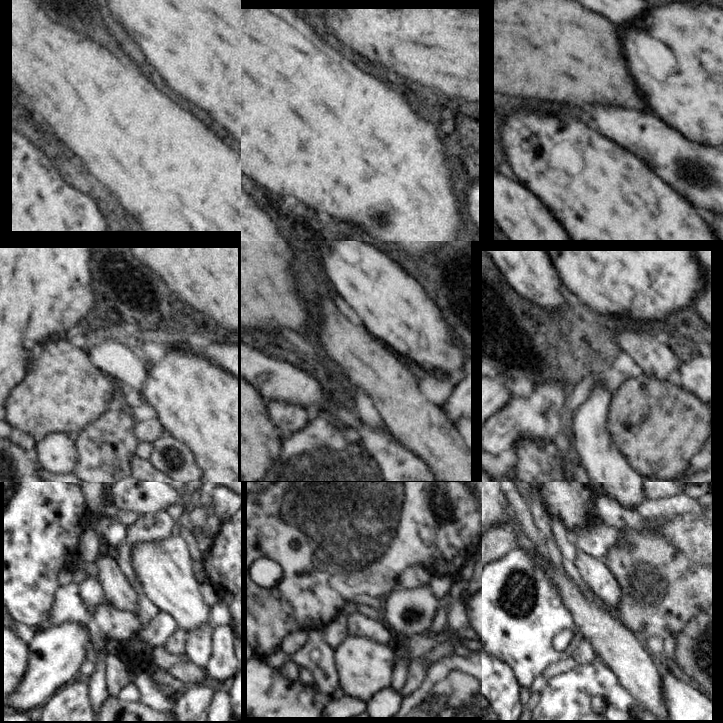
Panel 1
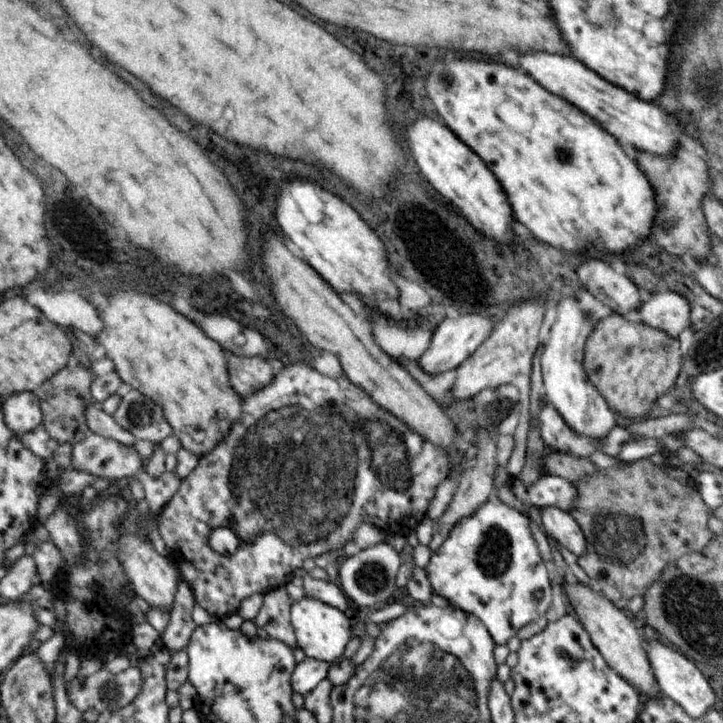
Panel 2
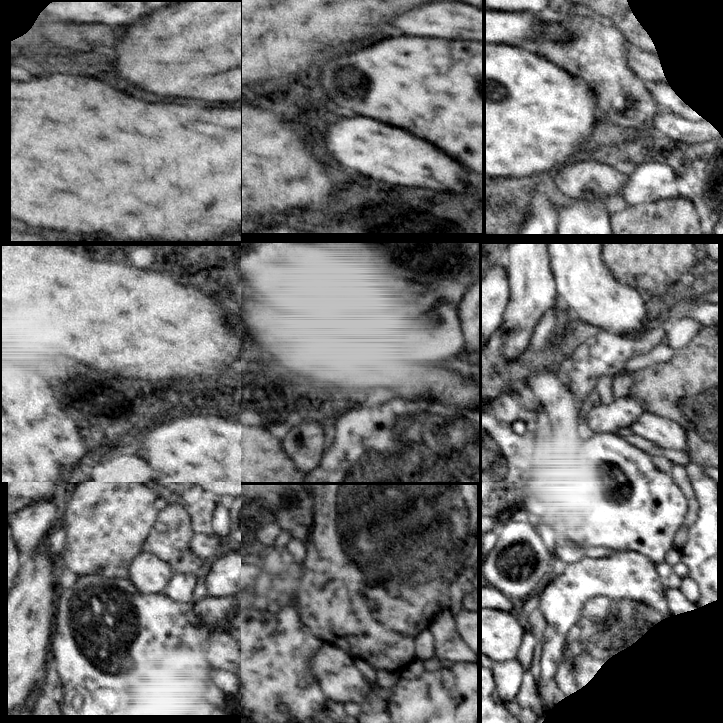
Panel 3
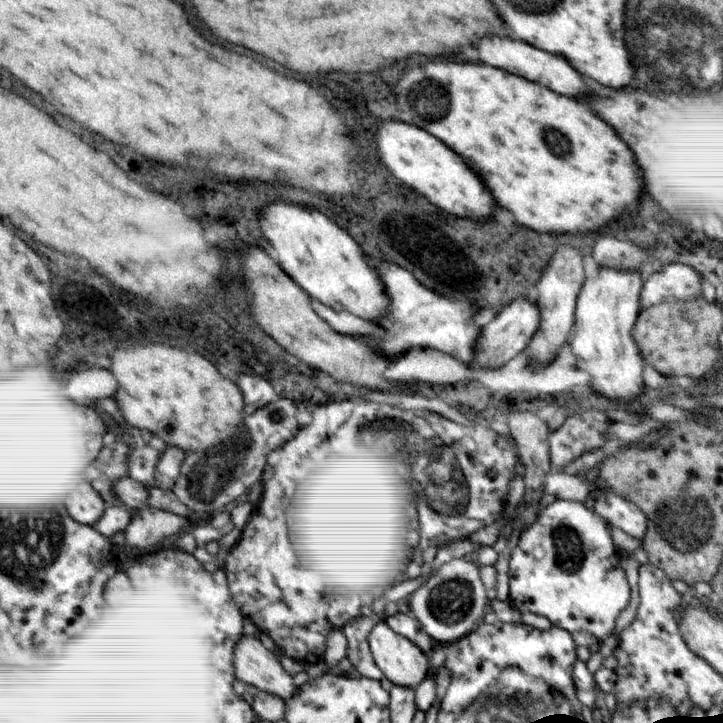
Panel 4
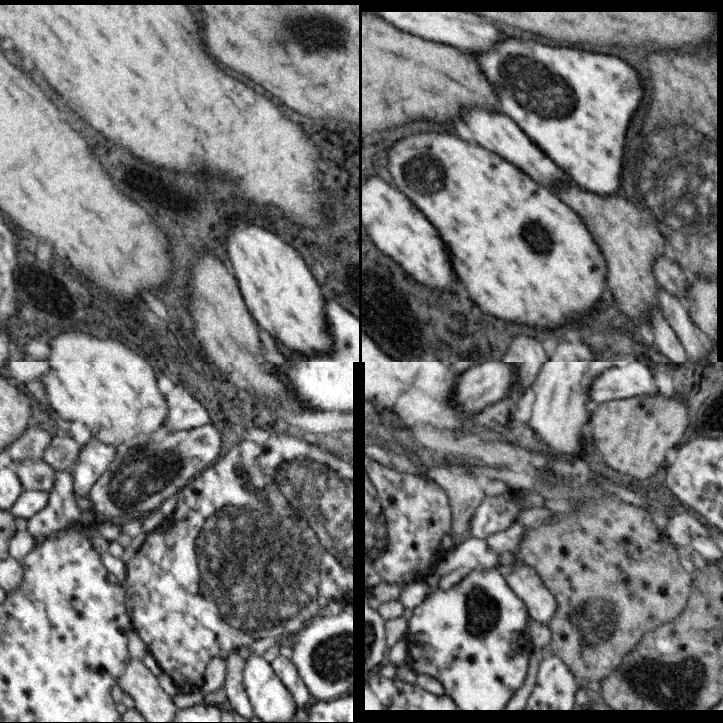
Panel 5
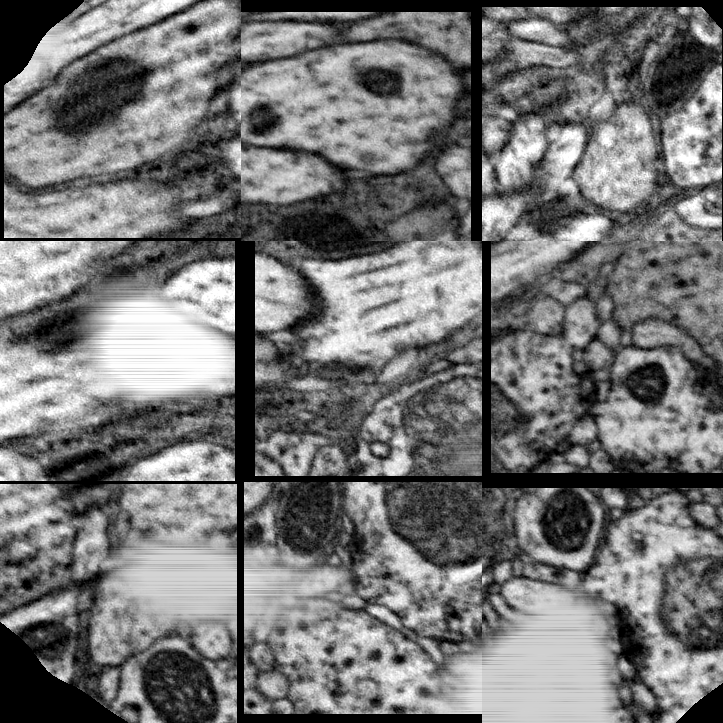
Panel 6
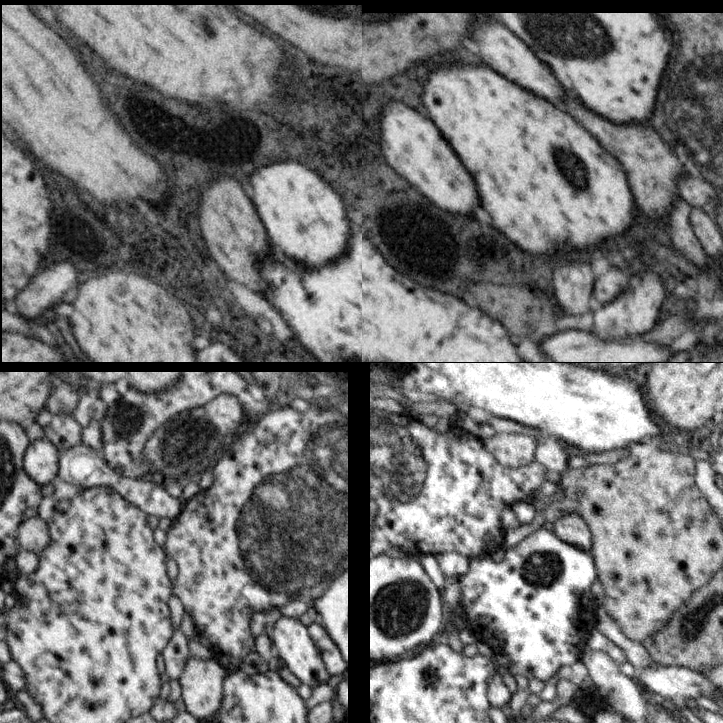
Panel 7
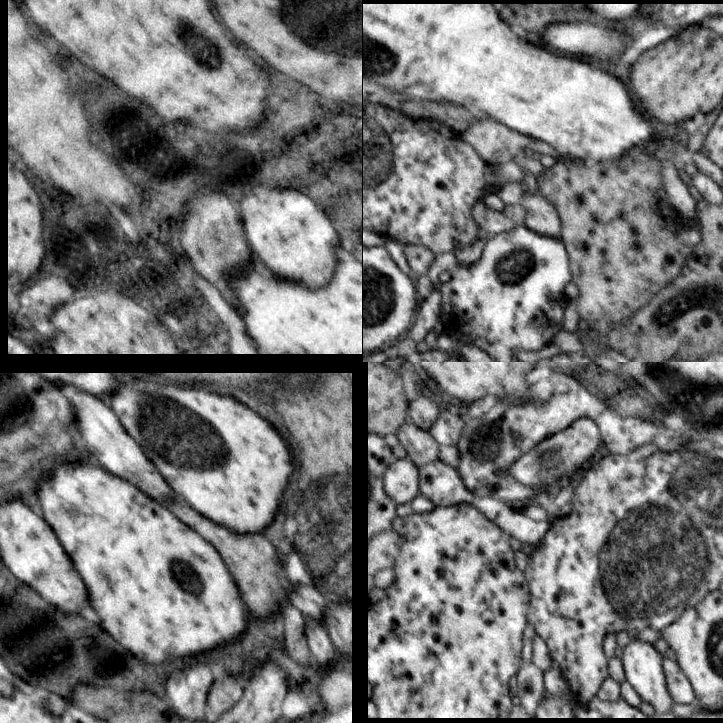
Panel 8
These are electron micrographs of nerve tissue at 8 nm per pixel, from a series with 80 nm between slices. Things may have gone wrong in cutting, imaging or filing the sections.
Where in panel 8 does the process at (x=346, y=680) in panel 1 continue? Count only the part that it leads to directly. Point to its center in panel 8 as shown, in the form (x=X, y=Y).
(x=642, y=666)

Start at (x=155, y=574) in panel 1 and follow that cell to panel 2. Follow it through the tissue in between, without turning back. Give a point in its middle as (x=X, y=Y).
(x=154, y=577)

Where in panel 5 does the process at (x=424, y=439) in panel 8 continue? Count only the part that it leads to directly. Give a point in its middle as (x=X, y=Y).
(x=36, y=475)

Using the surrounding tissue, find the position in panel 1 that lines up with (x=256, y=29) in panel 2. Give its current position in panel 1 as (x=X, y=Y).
(x=298, y=77)

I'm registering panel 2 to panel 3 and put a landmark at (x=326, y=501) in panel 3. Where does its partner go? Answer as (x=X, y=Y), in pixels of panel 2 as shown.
(x=230, y=428)

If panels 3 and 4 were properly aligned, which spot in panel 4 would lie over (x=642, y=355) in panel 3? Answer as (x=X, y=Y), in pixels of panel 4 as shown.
(x=636, y=441)

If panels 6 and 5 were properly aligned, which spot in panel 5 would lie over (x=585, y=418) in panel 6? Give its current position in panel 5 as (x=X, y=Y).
(x=415, y=587)

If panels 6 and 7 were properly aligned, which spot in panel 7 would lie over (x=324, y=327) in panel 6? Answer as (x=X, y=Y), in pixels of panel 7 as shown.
(x=341, y=304)

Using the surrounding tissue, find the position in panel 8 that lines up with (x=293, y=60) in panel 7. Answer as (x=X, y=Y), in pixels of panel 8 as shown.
(x=299, y=94)

